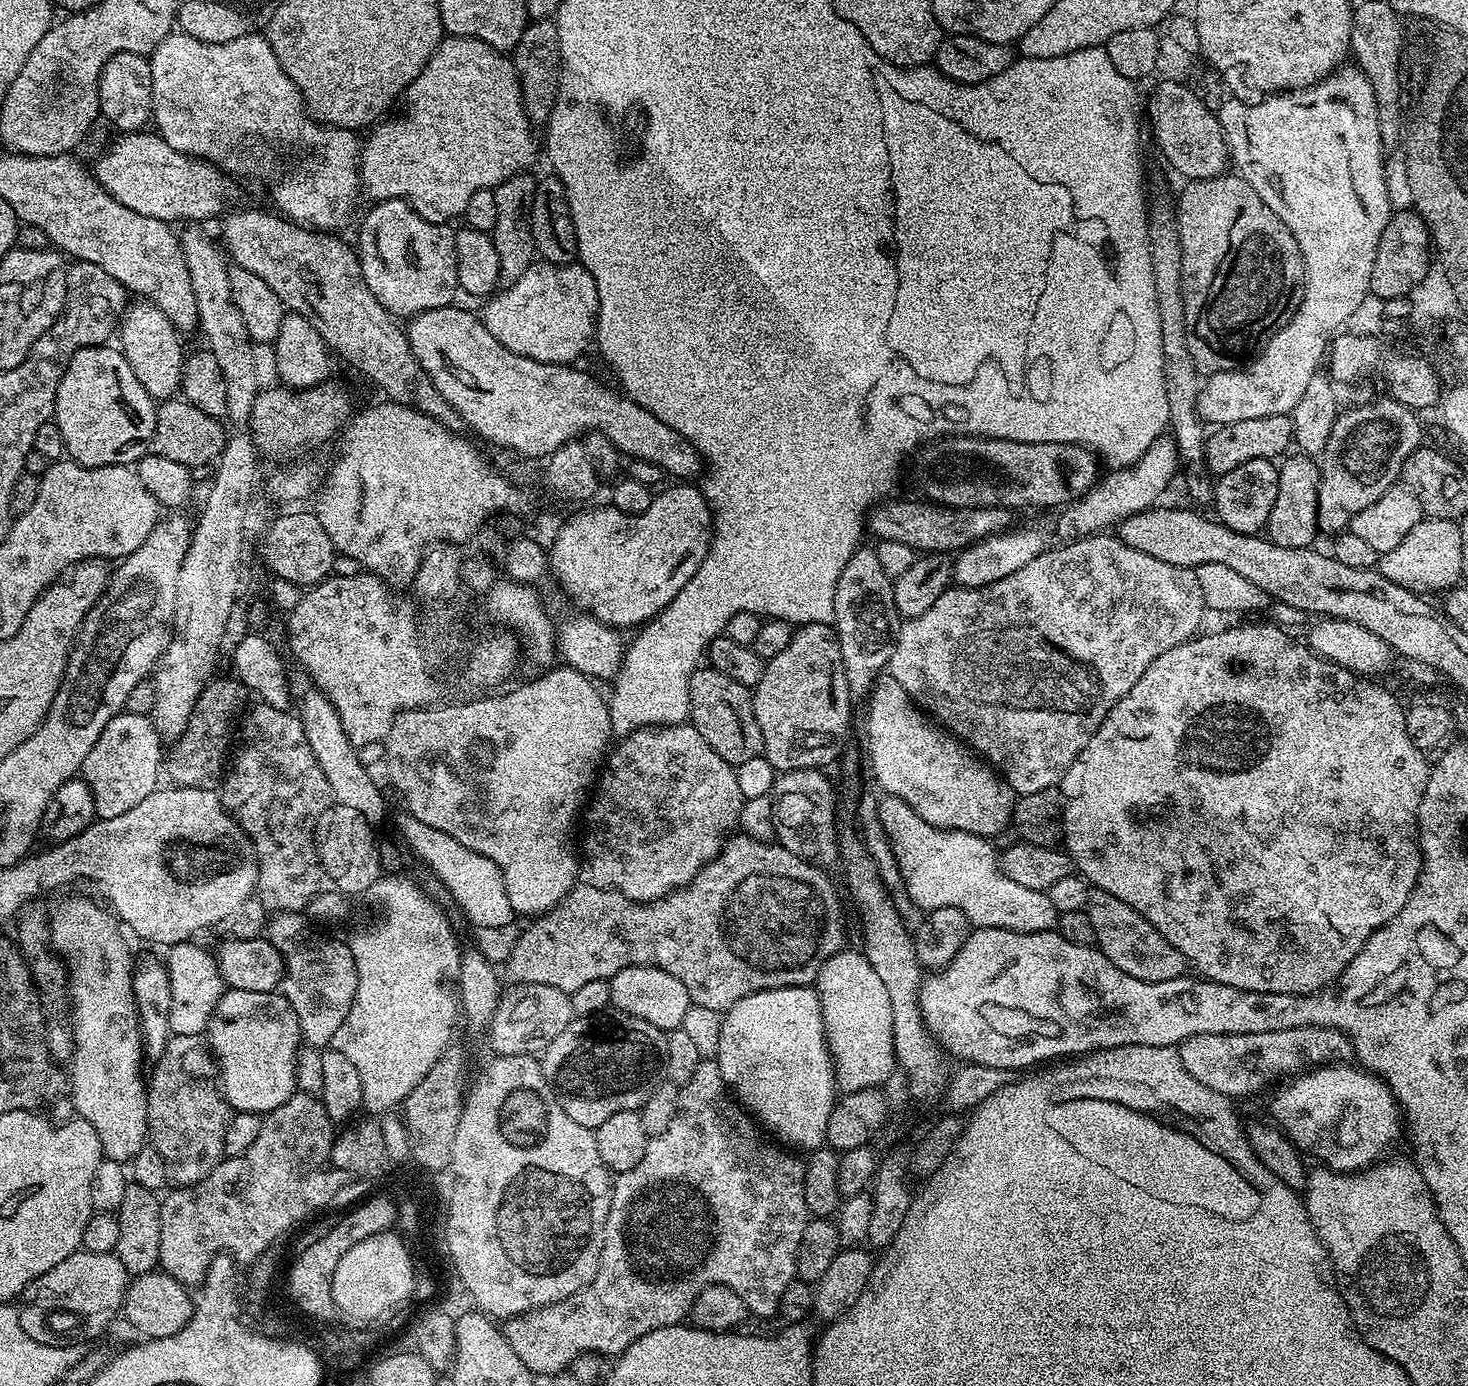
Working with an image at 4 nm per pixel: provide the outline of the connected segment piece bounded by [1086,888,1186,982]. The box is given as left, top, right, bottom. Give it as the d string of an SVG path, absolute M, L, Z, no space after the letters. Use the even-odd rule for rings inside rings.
M1092 888L1088 893L1087 914L1094 926L1095 947L1102 955L1110 958L1122 974L1130 974L1130 978L1138 978L1142 982L1170 982L1174 978L1185 975L1186 961L1184 956L1134 906L1126 906L1122 898L1114 898L1114 894L1106 894L1106 890Z

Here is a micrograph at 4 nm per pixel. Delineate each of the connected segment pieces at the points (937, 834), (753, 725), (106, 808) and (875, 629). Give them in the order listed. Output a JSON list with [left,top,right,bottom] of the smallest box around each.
[[878,795,1058,932],[688,666,764,766],[79,710,166,819],[832,546,902,702]]

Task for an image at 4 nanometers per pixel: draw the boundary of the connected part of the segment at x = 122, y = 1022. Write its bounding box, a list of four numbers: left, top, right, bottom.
[50,896,149,1162]

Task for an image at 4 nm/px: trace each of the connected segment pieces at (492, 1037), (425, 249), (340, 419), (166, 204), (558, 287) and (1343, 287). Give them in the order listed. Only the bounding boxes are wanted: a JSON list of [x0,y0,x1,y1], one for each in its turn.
[[486,984,573,1056],[358,200,458,318],[250,378,354,457],[94,130,236,222],[482,262,598,364],[1200,66,1394,426]]

